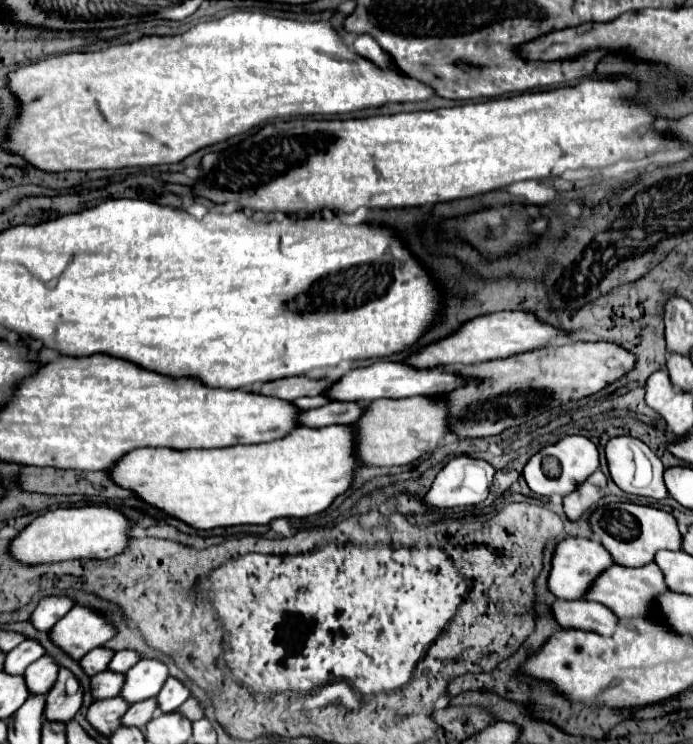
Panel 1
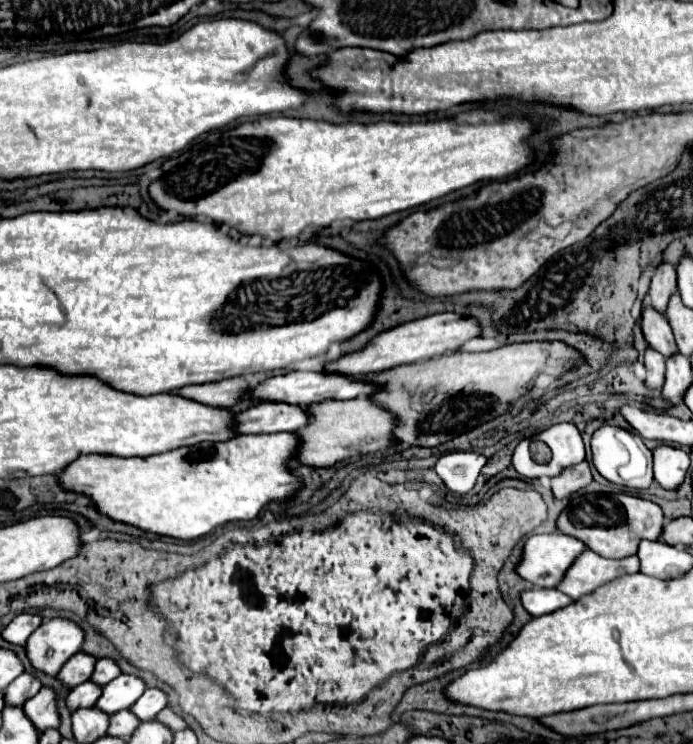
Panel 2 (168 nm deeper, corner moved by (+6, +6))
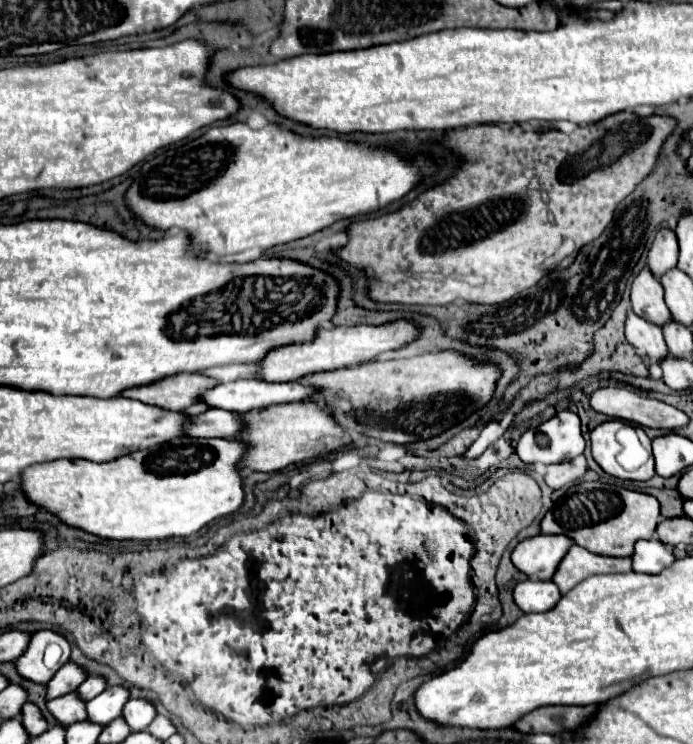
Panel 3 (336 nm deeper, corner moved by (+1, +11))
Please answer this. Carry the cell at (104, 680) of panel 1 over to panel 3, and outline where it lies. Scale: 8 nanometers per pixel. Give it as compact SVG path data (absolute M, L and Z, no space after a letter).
M74 694L54 698L46 706L48 706L48 712L64 728L68 728L74 722L86 720L86 704L82 704L82 700L78 700L78 696L74 696Z

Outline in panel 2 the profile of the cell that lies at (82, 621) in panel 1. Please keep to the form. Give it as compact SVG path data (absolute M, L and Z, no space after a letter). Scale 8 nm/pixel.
M53 617L27 639L27 655L35 669L57 675L63 663L81 649L83 637L85 631L75 621Z

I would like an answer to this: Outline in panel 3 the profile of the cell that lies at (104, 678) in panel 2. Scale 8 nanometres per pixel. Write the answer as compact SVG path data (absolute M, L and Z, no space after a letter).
M88 676L78 688L76 688L76 694L80 700L88 702L92 698L96 698L102 690L106 688L106 680L102 676Z

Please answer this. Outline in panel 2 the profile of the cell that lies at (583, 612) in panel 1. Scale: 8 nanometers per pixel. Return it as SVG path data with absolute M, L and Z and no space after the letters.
M533 589L533 591L523 593L523 603L525 603L525 609L533 617L541 617L541 615L559 611L563 607L569 607L573 599L561 593L559 589Z

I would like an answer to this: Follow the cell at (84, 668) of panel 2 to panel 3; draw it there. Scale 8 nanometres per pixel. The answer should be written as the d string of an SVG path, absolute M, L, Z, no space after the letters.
M68 662L64 664L54 676L52 680L46 684L46 700L70 694L78 688L78 684L82 684L82 680L86 680L86 674L82 672L80 666Z

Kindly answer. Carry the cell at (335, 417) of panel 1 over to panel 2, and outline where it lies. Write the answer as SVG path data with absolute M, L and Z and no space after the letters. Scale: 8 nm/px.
M259 403L237 413L237 433L279 433L301 431L309 423L309 413L301 405Z

